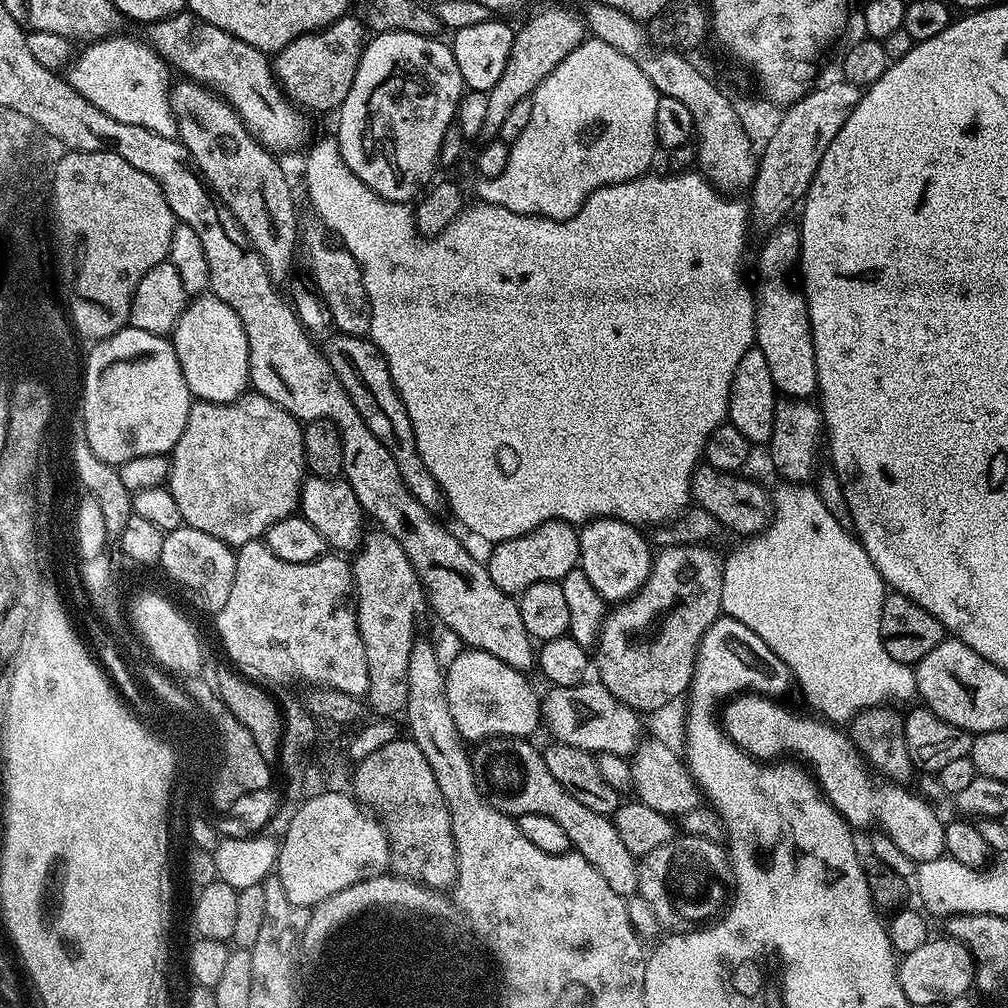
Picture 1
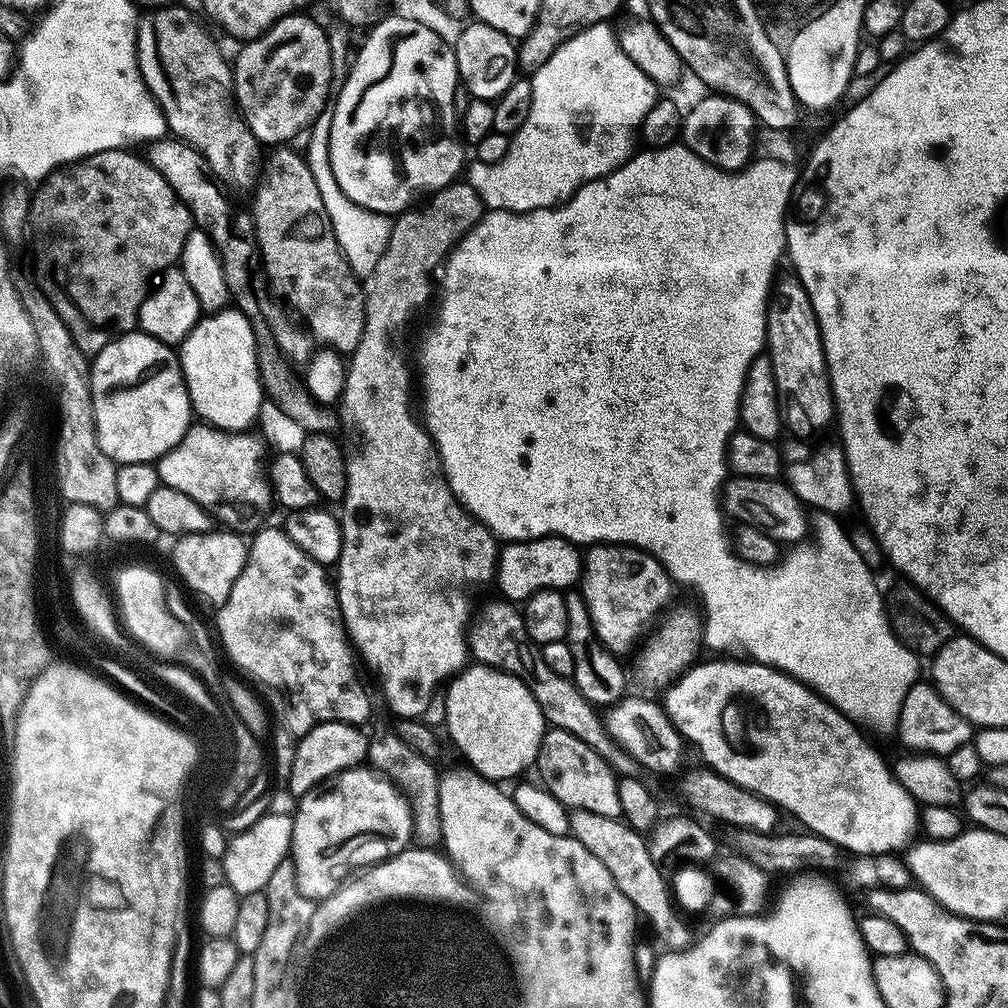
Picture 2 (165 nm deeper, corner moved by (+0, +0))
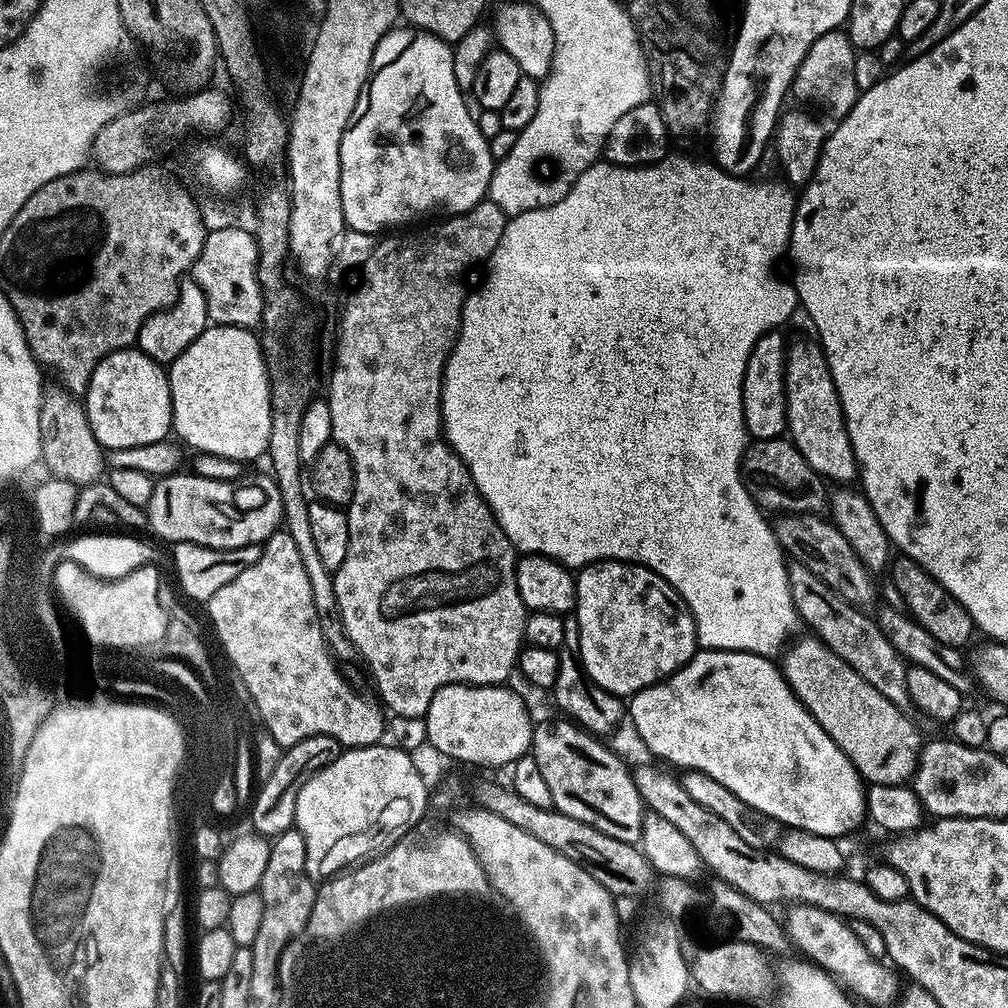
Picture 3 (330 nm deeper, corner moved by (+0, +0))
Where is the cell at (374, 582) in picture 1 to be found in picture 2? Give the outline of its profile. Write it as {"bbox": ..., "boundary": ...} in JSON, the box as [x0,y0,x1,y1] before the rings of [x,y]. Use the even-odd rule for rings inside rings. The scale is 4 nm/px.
{"bbox":[334,182,501,718],"boundary":[[[467,182],[452,184],[449,188],[444,188],[441,192],[435,193],[431,200],[432,204],[426,205],[425,208],[416,206],[411,210],[399,213],[395,217],[392,224],[392,233],[388,239],[388,249],[384,251],[382,258],[378,258],[378,262],[370,275],[363,277],[364,329],[358,346],[350,353],[350,359],[347,361],[344,374],[344,393],[341,394],[338,401],[340,416],[344,419],[344,428],[352,435],[352,449],[349,447],[346,452],[346,494],[342,501],[344,509],[338,512],[340,529],[342,530],[342,554],[334,565],[334,571],[336,571],[336,576],[334,572],[334,591],[338,605],[338,616],[342,621],[343,631],[354,645],[359,659],[361,656],[384,679],[384,696],[388,699],[389,706],[397,712],[397,717],[400,718],[420,717],[422,712],[426,710],[426,706],[430,705],[430,700],[438,694],[439,688],[436,687],[440,683],[443,685],[449,677],[461,671],[469,663],[468,634],[470,621],[474,616],[472,599],[475,598],[476,592],[482,591],[488,583],[492,584],[495,581],[497,561],[500,558],[501,549],[498,537],[483,522],[475,520],[460,505],[459,498],[453,494],[452,487],[448,485],[448,479],[444,477],[444,468],[440,464],[440,452],[436,448],[436,443],[433,442],[432,435],[428,433],[427,427],[421,421],[419,424],[416,421],[415,414],[412,413],[412,380],[414,384],[414,372],[413,369],[412,372],[408,369],[408,360],[400,353],[400,348],[396,345],[396,332],[402,331],[407,326],[408,319],[432,296],[432,280],[428,275],[436,267],[437,271],[447,261],[449,252],[459,244],[460,240],[468,232],[472,231],[472,228],[479,223],[486,211],[482,198],[478,198],[476,191]]]}

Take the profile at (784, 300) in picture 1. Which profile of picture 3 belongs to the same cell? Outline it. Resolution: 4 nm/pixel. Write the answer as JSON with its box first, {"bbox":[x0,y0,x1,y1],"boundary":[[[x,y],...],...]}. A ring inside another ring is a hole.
{"bbox":[784,339,857,482],"boundary":[[[815,339],[796,340],[787,345],[784,357],[784,397],[788,403],[787,435],[810,466],[825,481],[852,482],[857,479],[856,455],[846,430],[844,411],[830,374],[824,350]]]}

